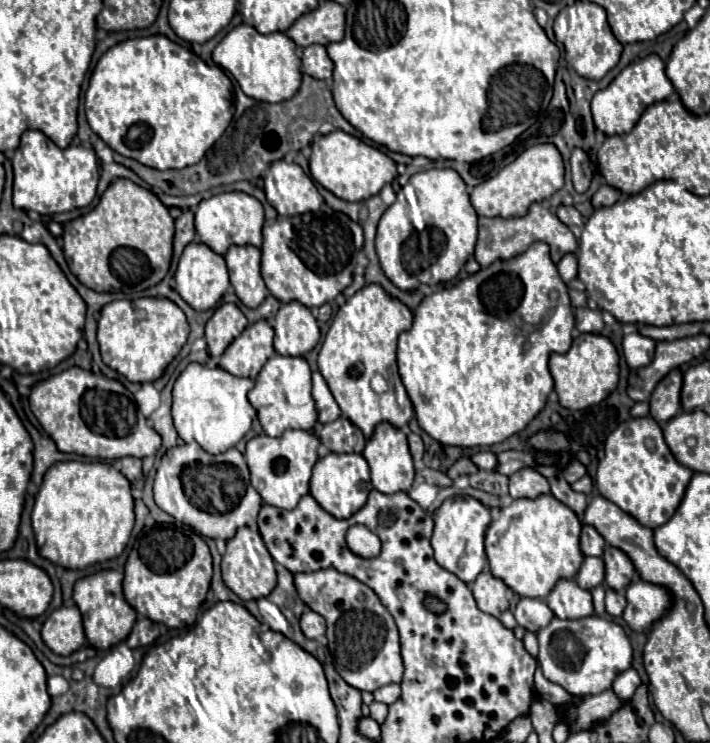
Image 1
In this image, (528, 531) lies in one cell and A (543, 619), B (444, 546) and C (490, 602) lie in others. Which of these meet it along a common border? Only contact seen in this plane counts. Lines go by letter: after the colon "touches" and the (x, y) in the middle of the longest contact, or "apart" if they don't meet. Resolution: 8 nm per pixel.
A: touches (532, 597)
B: touches (483, 543)
C: touches (500, 579)

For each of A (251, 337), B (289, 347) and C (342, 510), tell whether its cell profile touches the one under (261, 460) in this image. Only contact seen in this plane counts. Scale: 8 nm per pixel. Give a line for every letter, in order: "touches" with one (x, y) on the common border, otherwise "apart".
A: apart
B: apart
C: touches (311, 475)

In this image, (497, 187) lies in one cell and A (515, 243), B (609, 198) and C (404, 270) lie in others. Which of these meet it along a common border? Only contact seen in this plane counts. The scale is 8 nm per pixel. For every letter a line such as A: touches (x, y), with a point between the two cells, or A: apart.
A: touches (513, 215)
B: apart
C: touches (472, 204)

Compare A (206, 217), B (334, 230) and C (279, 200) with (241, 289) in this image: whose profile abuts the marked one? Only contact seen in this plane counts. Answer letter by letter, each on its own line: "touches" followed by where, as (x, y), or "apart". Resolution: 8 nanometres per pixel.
A: touches (242, 245)
B: touches (261, 273)
C: apart

